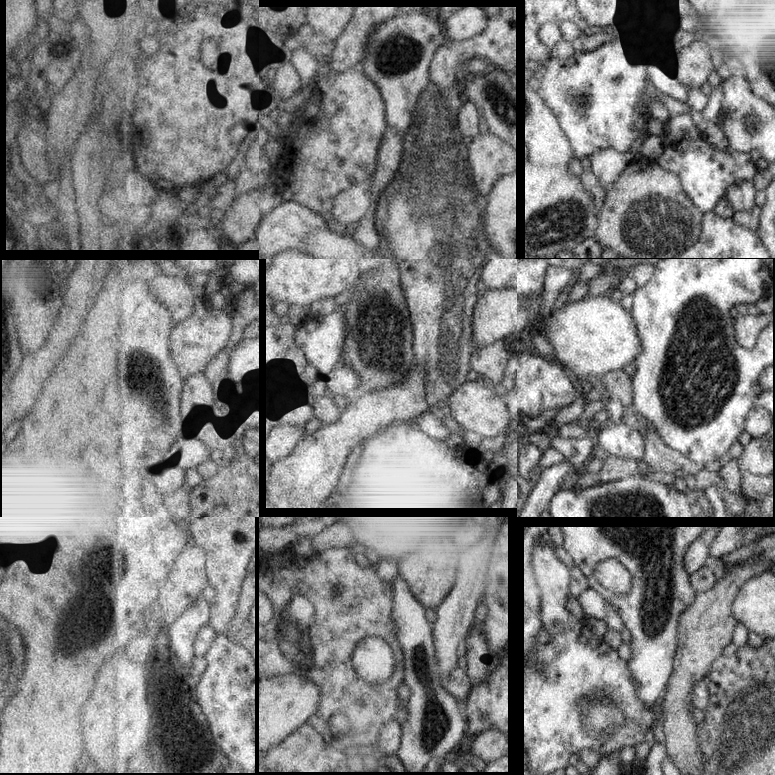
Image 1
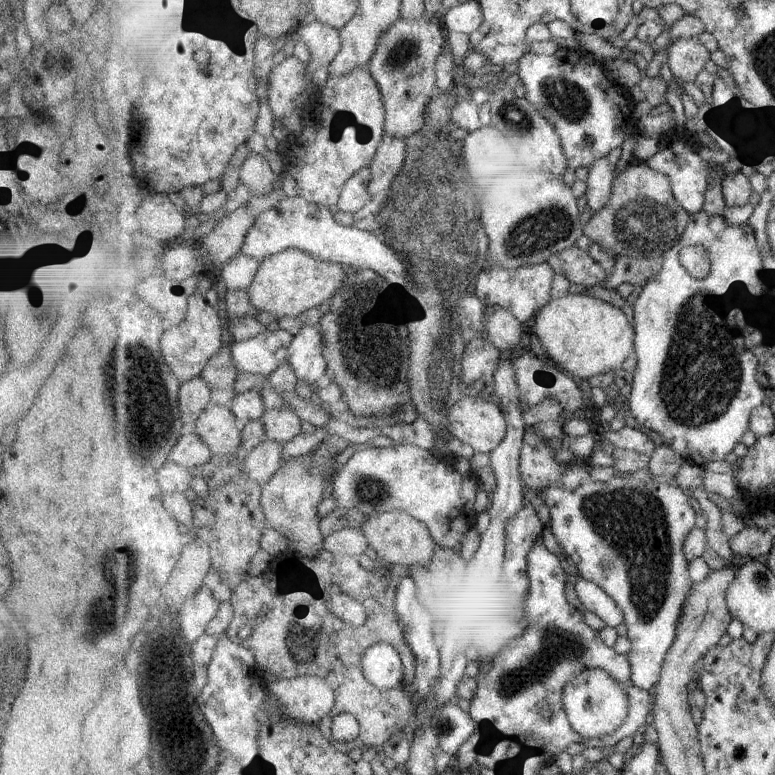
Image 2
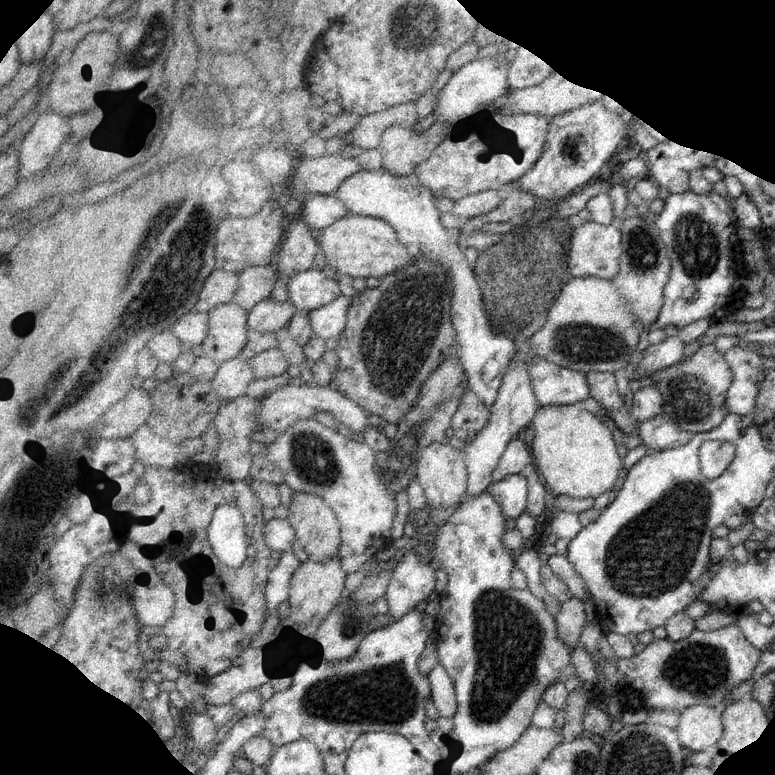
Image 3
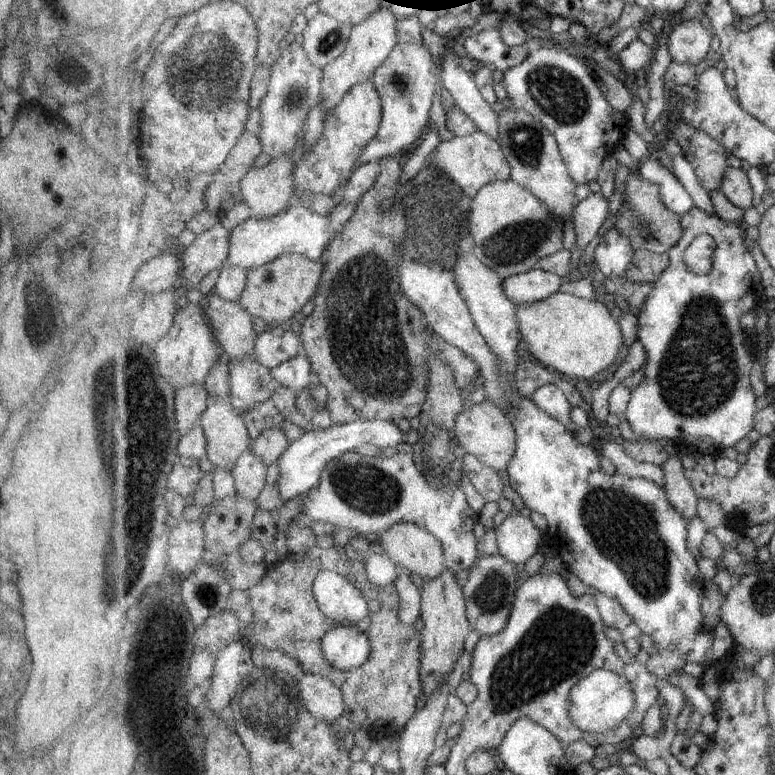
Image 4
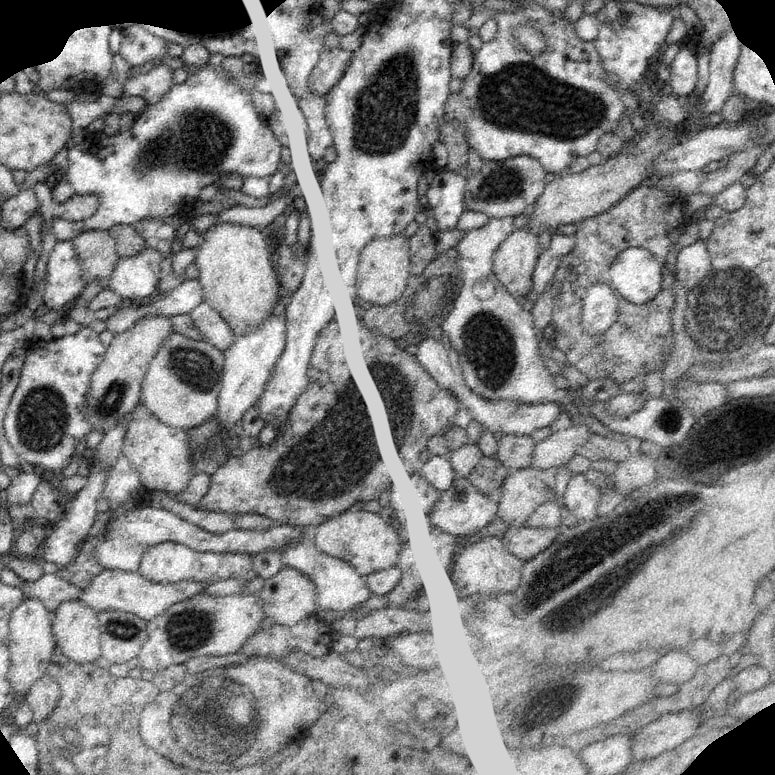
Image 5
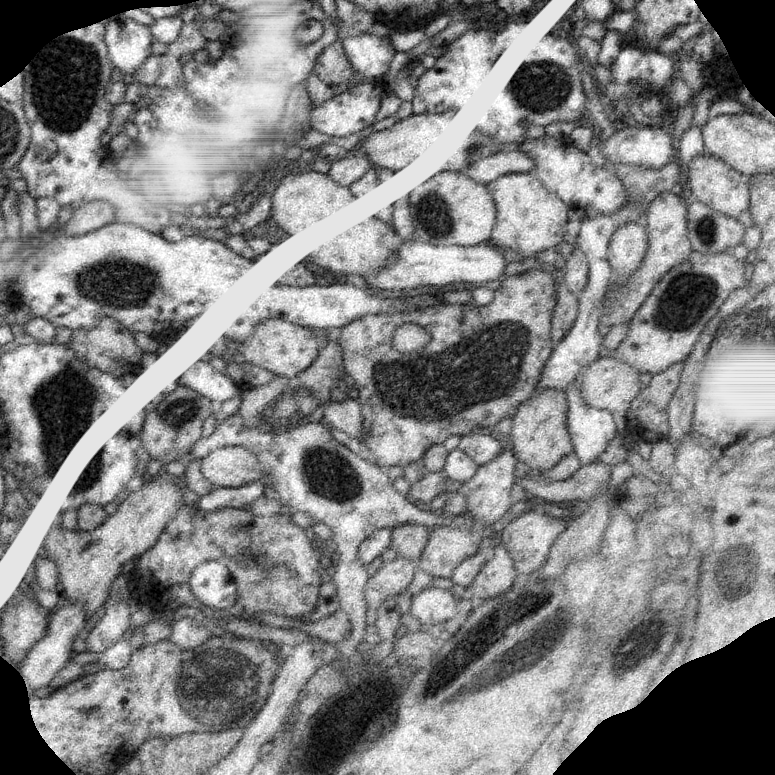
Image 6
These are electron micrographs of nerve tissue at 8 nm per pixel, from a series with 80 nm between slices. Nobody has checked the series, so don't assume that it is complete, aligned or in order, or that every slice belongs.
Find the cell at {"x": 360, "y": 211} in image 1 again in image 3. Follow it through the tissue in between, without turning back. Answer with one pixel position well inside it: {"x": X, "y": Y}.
{"x": 469, "y": 208}

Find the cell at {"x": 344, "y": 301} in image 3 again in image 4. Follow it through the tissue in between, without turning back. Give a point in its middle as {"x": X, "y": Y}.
{"x": 295, "y": 374}

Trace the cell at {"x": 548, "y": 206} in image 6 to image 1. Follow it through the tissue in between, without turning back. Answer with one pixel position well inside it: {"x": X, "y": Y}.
{"x": 491, "y": 159}

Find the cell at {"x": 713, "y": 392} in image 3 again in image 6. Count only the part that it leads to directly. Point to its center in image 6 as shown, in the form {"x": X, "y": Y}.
{"x": 332, "y": 66}

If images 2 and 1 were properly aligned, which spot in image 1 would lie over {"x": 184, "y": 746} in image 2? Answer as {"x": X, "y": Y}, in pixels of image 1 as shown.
{"x": 181, "y": 744}

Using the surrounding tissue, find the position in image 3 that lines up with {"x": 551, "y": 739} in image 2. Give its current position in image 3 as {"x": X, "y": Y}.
{"x": 324, "y": 770}

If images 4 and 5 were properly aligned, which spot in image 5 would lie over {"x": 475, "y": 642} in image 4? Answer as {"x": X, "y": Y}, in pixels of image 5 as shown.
{"x": 560, "y": 171}

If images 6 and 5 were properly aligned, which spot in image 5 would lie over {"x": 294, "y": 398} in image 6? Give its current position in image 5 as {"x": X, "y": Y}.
{"x": 429, "y": 290}

